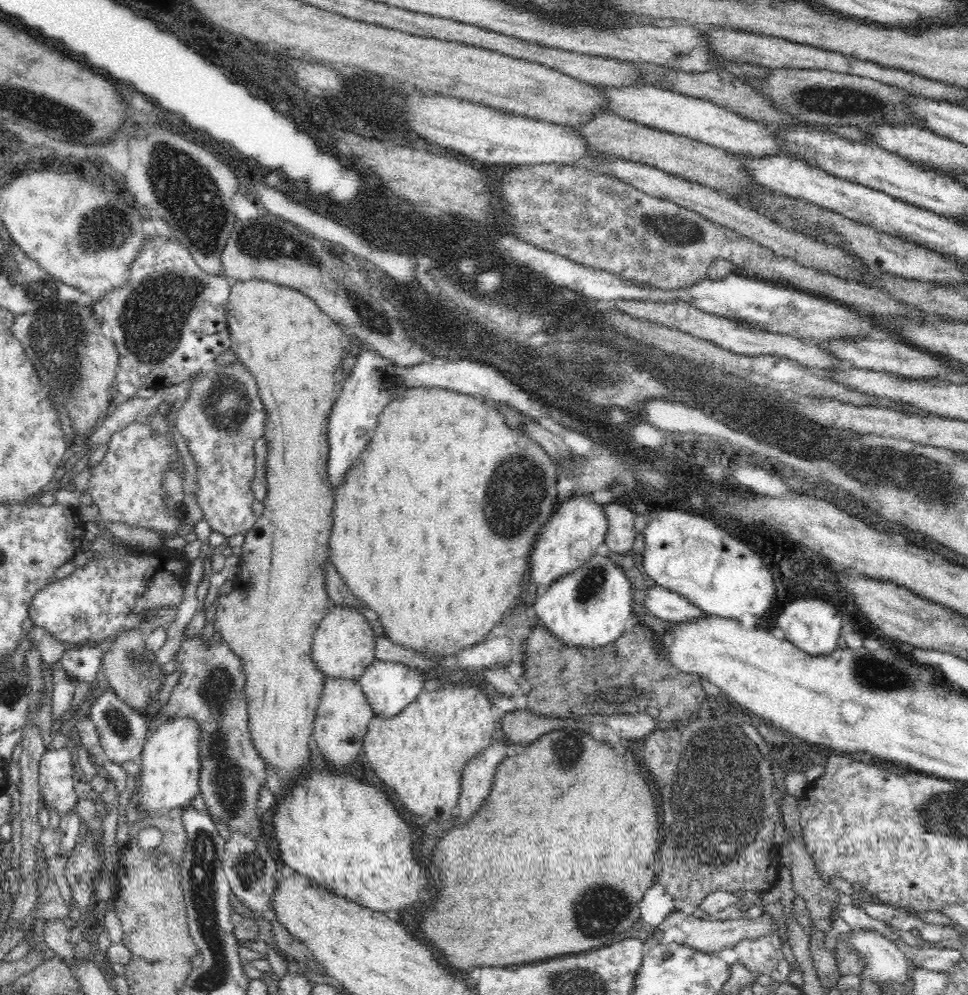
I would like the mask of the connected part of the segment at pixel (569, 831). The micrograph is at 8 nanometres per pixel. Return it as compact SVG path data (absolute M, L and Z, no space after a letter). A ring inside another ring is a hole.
M564 727L563 729L548 731L539 736L535 741L525 744L524 751L520 756L506 757L494 772L494 788L490 796L486 798L486 804L482 806L480 814L472 818L462 828L450 830L436 846L434 850L434 862L440 868L444 876L444 890L440 892L440 900L434 904L434 908L422 918L420 930L424 936L430 940L430 944L442 952L446 958L448 966L454 970L466 970L466 968L480 968L480 966L510 966L510 964L520 964L520 962L532 962L548 956L558 956L558 954L570 954L570 952L582 952L582 950L597 949L604 945L610 945L616 940L621 940L623 936L614 936L614 932L626 932L630 930L638 920L640 920L640 902L644 898L644 893L655 882L655 874L658 867L657 851L661 842L661 820L658 804L658 795L654 792L651 779L647 772L637 764L636 770L630 772L626 770L626 758L624 752L628 750L625 746L620 752L616 748L606 748L602 741L594 740L588 731ZM576 902L586 902L594 904L600 902L600 924L572 924L574 920L586 920L590 918L590 910L586 908L572 908Z

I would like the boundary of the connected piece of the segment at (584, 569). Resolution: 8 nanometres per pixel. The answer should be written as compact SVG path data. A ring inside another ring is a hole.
M596 554L578 570L540 592L534 608L540 625L564 645L598 649L618 640L626 632L626 620L633 612L632 589L620 565L614 563L610 556L604 558Z

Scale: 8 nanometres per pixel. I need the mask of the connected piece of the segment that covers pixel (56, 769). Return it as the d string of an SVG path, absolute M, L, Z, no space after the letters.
M65 747L46 751L39 762L39 787L42 794L44 806L55 808L60 816L71 811L78 802L77 793L74 788L74 776L76 767L72 765L72 752Z

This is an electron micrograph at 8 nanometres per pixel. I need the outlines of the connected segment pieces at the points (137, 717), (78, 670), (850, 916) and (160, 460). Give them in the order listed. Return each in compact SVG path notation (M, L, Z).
M111 688L92 701L88 716L97 728L100 744L104 748L104 758L108 758L116 764L122 764L122 762L128 762L128 760L140 762L145 742L153 727L148 715L136 711L125 701L120 700Z
M85 644L80 648L70 647L61 658L60 664L67 672L69 678L77 685L79 682L92 684L102 671L104 652L109 646L103 644Z
M848 900L840 902L837 906L838 916L844 920L849 930L860 931L872 929L878 931L878 933L884 935L887 939L898 940L899 937L896 933L887 927L886 922L880 921L870 917L864 909L856 907Z
M136 421L116 431L108 442L109 449L101 462L92 468L89 493L98 505L104 521L122 522L130 527L144 527L170 537L182 525L182 514L164 506L163 474L172 461L178 461L184 472L182 458L178 455L172 437L156 434L144 422Z

